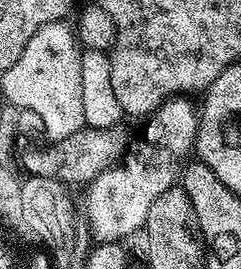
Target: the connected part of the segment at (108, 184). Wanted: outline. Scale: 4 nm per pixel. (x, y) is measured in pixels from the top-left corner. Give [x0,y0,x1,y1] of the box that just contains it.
[84,162,176,244]

